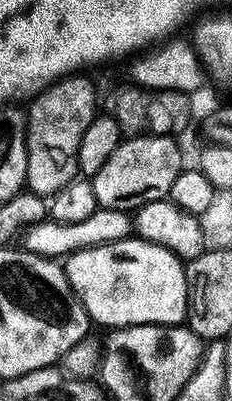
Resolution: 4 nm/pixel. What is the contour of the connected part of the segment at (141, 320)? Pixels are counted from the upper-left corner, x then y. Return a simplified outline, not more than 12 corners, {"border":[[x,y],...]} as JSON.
{"border":[[129,236],[67,255],[89,319],[179,326],[186,266]]}

